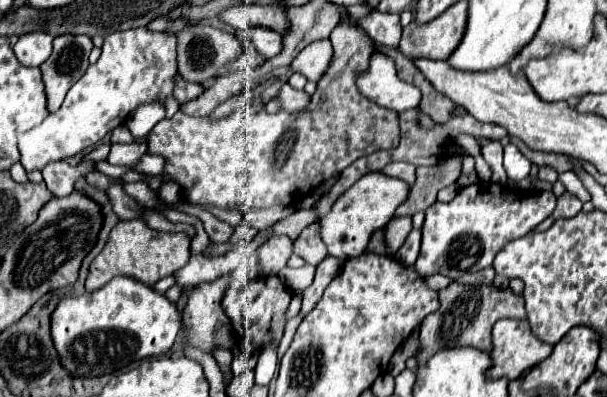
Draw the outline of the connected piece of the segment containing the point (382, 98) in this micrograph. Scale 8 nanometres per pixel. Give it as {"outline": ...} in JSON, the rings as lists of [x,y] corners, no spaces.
{"outline":[[[380,53],[372,55],[368,71],[358,77],[358,87],[370,101],[396,113],[418,107],[422,99],[420,89],[398,79],[392,59]]]}

